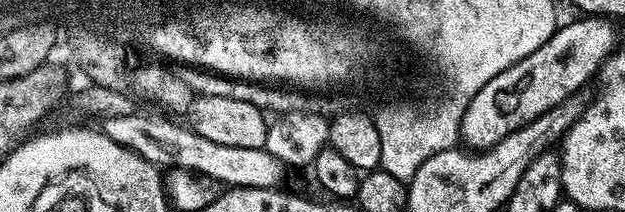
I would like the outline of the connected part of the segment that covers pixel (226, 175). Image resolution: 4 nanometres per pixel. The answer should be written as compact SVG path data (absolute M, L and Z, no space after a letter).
M135 113L128 117L108 118L103 120L102 131L114 143L137 153L160 169L195 171L220 181L226 187L277 188L283 184L281 181L286 171L285 166L265 148L243 149L219 145L195 133L181 122L159 116Z

